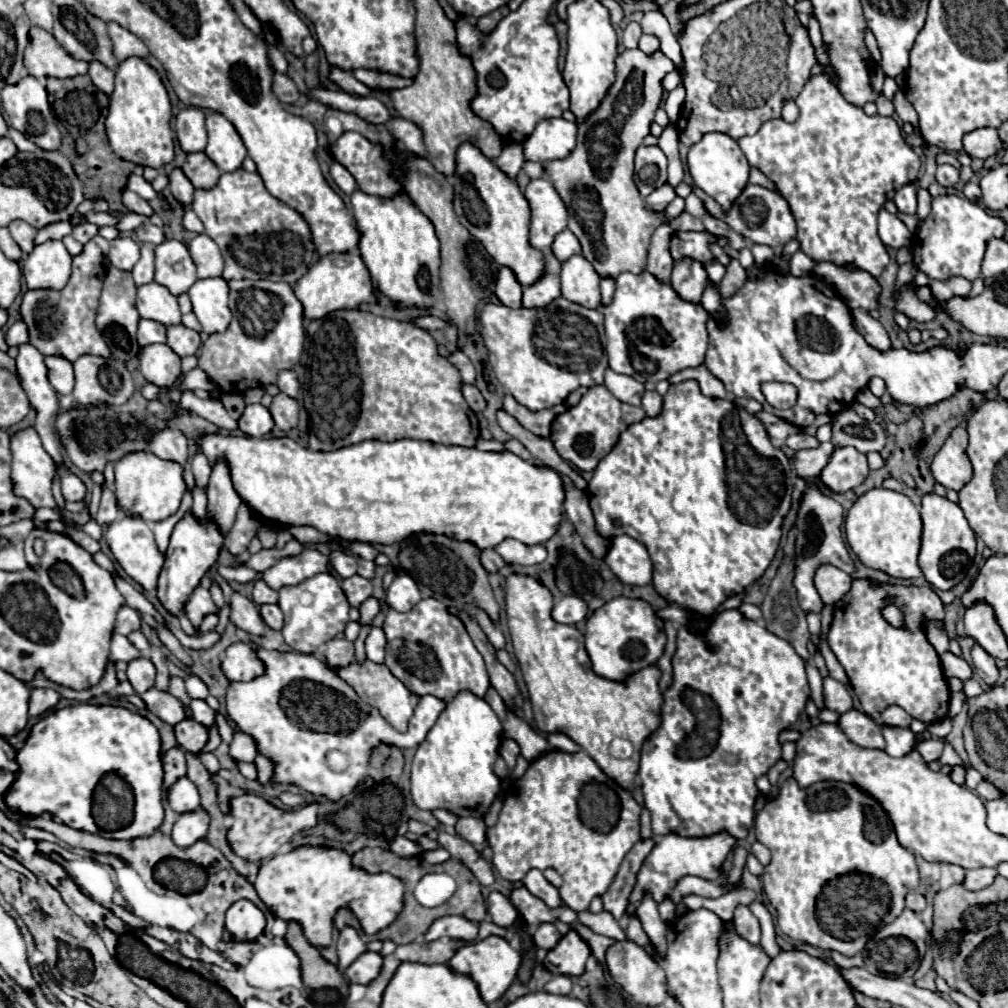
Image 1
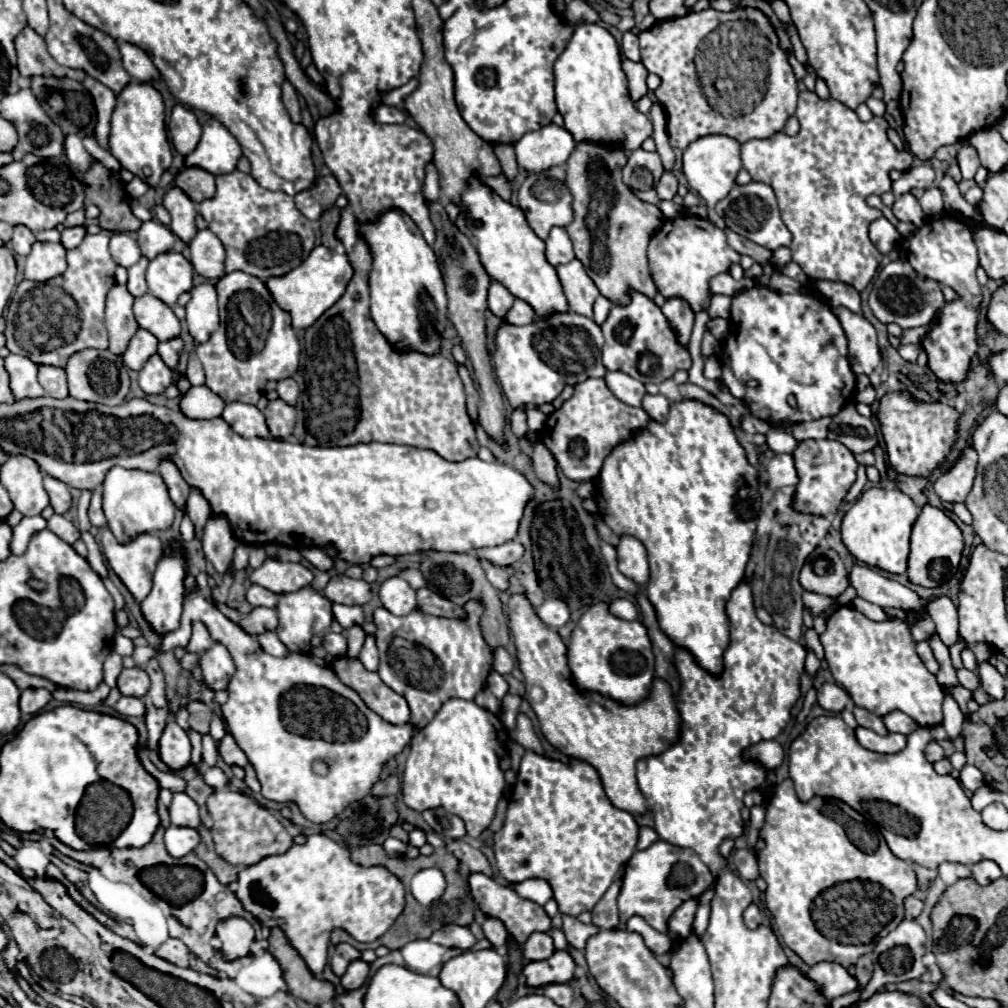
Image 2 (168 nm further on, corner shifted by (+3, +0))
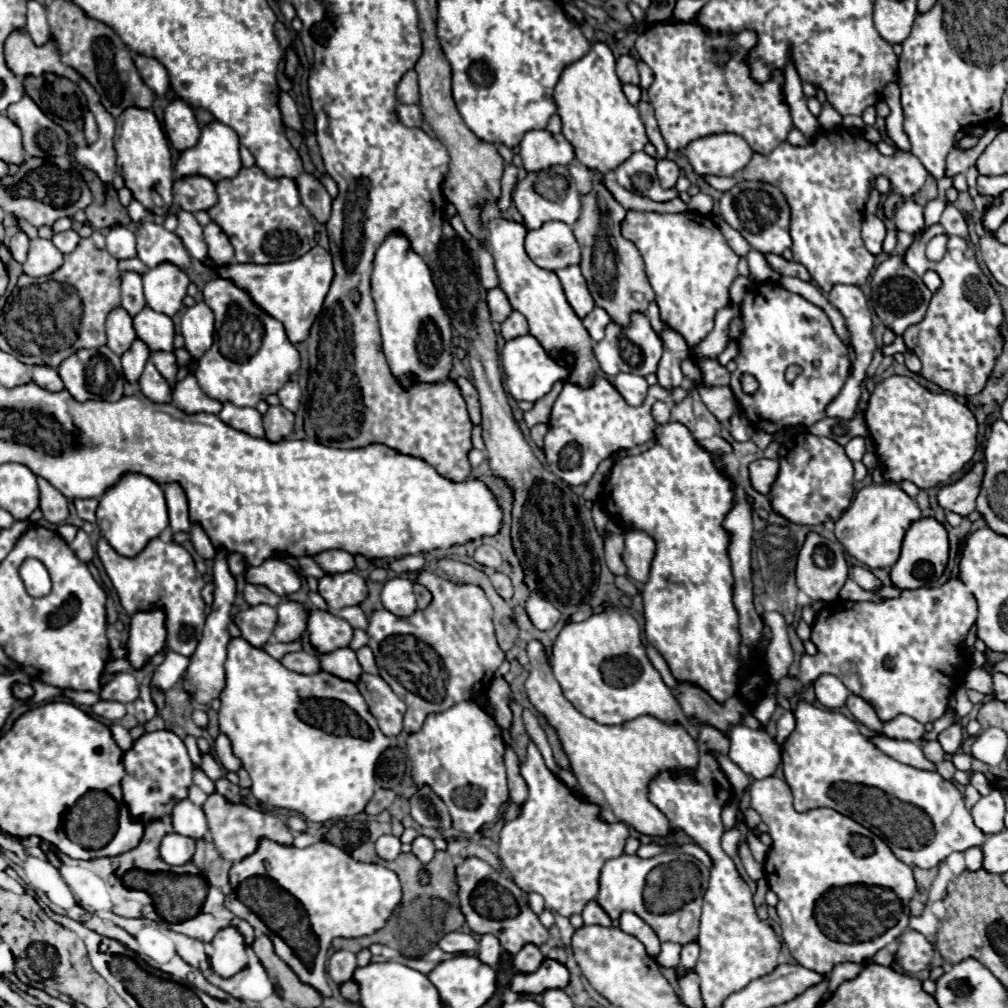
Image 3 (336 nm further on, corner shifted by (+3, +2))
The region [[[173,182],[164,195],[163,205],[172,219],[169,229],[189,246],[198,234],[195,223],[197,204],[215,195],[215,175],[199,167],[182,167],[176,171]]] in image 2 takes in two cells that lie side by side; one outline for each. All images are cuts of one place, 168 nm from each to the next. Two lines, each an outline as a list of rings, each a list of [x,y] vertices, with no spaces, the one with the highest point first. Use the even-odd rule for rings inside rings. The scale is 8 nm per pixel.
[[[182,167],[176,171],[175,187],[186,193],[192,202],[198,204],[215,195],[215,175],[199,167]]]
[[[175,185],[165,193],[163,201],[163,205],[172,219],[169,229],[174,236],[189,246],[193,237],[198,234],[195,223],[196,216],[198,216],[197,204],[193,203],[192,199]]]

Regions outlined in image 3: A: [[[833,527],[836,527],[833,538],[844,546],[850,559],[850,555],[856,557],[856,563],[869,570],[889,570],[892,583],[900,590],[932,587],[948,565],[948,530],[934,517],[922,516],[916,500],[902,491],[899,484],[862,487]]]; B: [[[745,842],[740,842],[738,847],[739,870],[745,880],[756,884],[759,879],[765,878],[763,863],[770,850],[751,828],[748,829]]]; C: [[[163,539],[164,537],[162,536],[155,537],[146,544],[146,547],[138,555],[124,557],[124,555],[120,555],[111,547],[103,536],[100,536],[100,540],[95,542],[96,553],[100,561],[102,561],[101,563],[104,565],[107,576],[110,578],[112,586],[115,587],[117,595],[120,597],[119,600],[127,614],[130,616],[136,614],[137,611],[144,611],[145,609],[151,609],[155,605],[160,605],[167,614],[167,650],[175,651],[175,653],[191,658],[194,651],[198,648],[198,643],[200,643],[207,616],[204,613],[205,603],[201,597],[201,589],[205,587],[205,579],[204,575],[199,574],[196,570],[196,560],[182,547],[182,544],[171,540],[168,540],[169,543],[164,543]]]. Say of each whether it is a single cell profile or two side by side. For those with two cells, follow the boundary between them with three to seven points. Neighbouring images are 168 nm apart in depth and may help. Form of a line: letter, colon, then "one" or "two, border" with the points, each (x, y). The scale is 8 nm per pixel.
A: two, border (922, 517), (918, 518), (905, 531), (899, 556), (890, 570)
B: two, border (745, 841), (751, 854), (762, 864)
C: one

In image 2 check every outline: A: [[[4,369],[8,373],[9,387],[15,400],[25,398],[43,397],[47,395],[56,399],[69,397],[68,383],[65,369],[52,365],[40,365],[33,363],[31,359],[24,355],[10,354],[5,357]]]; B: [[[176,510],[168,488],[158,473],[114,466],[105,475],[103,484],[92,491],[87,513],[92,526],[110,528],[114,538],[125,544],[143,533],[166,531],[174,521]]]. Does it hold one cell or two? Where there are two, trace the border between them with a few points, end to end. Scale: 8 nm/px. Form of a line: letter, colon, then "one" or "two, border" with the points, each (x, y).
A: two, border (39, 366), (36, 378), (46, 394)
B: two, border (102, 485), (101, 508), (106, 519), (106, 526)

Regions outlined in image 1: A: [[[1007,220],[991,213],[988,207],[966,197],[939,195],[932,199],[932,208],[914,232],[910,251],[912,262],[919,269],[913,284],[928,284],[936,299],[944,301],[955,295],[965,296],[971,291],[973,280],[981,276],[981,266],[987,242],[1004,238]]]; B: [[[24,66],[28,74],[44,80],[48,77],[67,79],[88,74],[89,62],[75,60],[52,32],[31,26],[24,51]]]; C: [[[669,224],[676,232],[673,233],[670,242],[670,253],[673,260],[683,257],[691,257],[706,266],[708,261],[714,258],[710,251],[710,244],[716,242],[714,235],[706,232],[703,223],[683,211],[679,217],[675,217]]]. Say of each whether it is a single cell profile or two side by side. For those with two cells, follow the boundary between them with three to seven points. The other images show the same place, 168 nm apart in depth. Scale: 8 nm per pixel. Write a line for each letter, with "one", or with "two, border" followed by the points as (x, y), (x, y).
A: two, border (919, 271), (921, 270), (935, 280), (953, 275), (961, 275), (971, 282)
B: one
C: two, border (676, 232), (689, 230), (705, 232)

